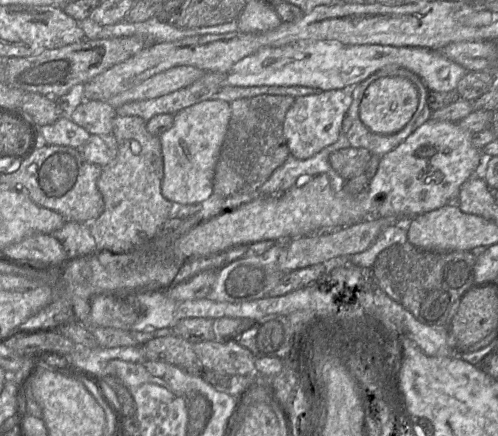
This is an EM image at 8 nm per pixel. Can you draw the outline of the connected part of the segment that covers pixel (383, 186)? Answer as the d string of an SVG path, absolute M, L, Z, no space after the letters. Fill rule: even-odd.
M429 120L395 149L381 156L377 172L367 188L371 216L415 217L457 200L459 189L474 175L482 156L472 137L473 133L463 129L458 122Z

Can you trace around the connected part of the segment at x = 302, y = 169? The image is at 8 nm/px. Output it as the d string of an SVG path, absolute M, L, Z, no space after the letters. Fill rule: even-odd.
M341 133L336 142L325 147L317 154L304 160L292 155L285 160L257 190L259 196L278 196L294 186L301 186L305 181L317 175L326 175L332 189L343 193L346 180L330 165L330 155L340 149L351 147L346 135Z

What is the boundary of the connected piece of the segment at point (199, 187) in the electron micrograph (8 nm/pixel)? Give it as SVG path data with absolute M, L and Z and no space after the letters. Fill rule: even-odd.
M206 100L174 114L173 126L159 136L163 155L164 175L161 193L178 204L200 204L213 193L215 166L230 120L230 103Z

